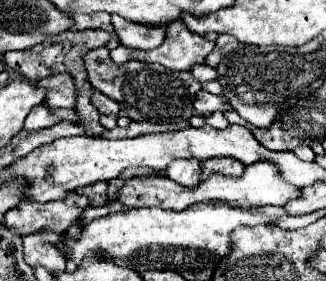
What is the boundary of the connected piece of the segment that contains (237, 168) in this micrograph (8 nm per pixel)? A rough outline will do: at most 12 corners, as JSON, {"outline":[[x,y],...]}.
{"outline":[[209,158],[201,162],[203,180],[213,172],[241,176],[243,162],[229,158]]}

